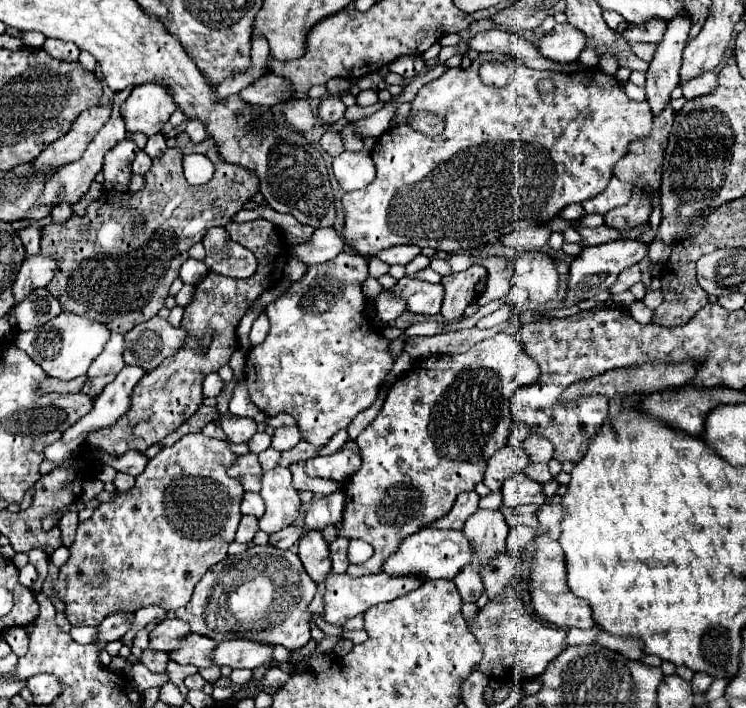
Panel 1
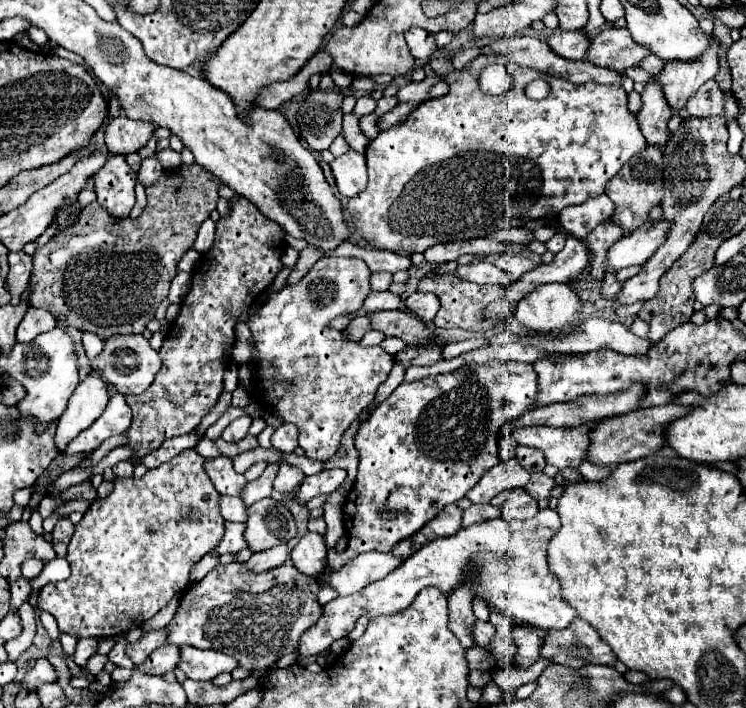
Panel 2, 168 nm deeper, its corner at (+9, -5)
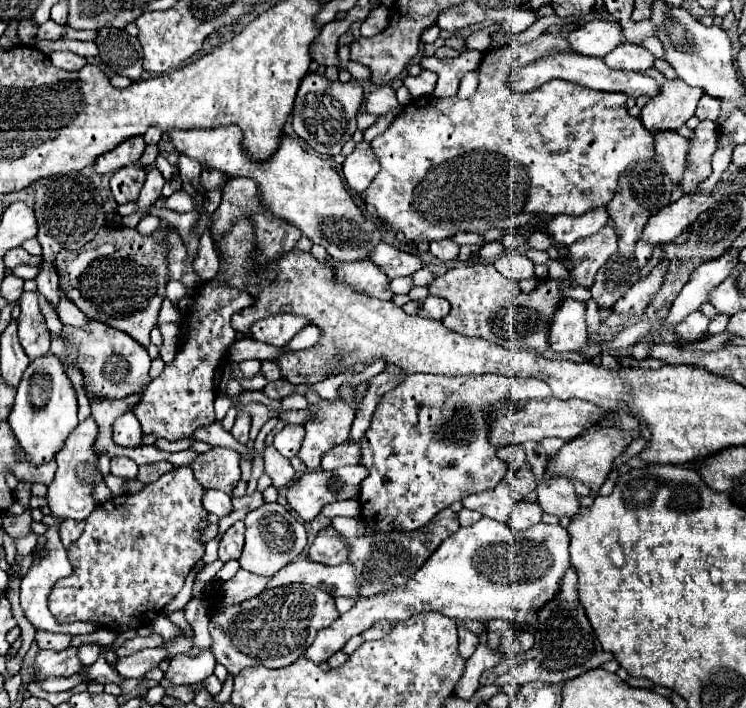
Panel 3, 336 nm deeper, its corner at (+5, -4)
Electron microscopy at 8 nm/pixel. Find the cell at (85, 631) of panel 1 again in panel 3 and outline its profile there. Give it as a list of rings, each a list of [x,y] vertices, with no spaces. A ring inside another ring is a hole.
[[[37,631],[35,641],[41,649],[53,649],[53,651],[61,651],[67,649],[71,643],[69,635],[59,635],[59,633],[47,633],[47,631]]]

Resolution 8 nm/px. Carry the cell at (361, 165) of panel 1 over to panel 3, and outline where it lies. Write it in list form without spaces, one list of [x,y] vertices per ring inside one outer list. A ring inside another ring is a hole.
[[[361,141],[353,149],[353,153],[345,157],[345,163],[343,163],[343,175],[347,179],[349,189],[363,193],[377,173],[379,173],[379,163],[375,161],[375,155],[369,143]]]

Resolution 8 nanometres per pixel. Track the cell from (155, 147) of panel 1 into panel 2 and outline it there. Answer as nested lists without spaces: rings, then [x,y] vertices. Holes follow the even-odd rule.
[[[157,156],[145,158],[143,164],[141,164],[141,168],[139,168],[139,172],[137,172],[141,186],[151,186],[151,184],[155,184],[157,178],[161,176],[161,172],[163,172],[163,168],[161,168]]]

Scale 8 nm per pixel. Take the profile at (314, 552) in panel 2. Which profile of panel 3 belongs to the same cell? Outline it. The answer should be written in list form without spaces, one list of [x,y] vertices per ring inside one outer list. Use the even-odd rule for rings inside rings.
[[[327,527],[317,533],[313,545],[309,547],[309,559],[323,563],[323,565],[337,565],[347,559],[347,547],[343,539],[333,531],[333,527]]]

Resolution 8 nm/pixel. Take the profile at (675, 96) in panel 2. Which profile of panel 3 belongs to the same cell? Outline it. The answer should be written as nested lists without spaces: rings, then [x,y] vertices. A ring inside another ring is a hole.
[[[679,77],[665,81],[659,87],[659,93],[647,101],[639,119],[651,133],[665,129],[675,131],[685,125],[689,117],[695,115],[695,107],[701,95],[701,89],[689,87]]]

